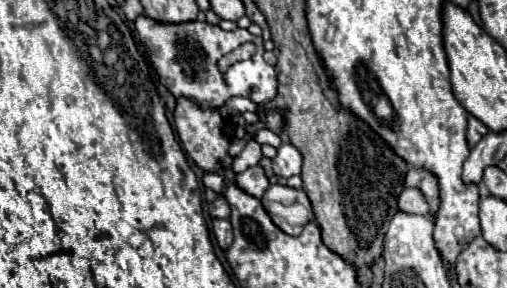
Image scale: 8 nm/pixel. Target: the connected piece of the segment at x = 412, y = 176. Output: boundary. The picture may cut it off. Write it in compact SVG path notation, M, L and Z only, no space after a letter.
M409 168L407 172L407 184L405 186L413 186L413 188L419 188L425 196L427 196L427 202L431 206L431 214L435 216L439 212L439 206L441 206L441 198L439 198L439 180L433 172L425 170L425 168Z

